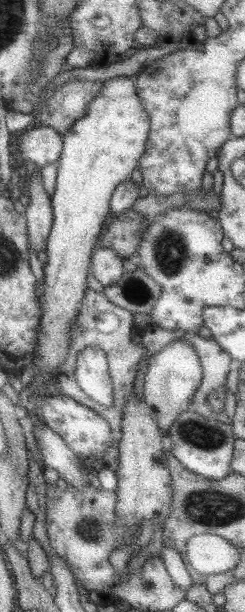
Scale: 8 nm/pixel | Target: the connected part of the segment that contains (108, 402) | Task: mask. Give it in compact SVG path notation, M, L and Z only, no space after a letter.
M86 346L77 355L74 378L81 392L105 408L113 406L113 387L106 356L95 346Z

